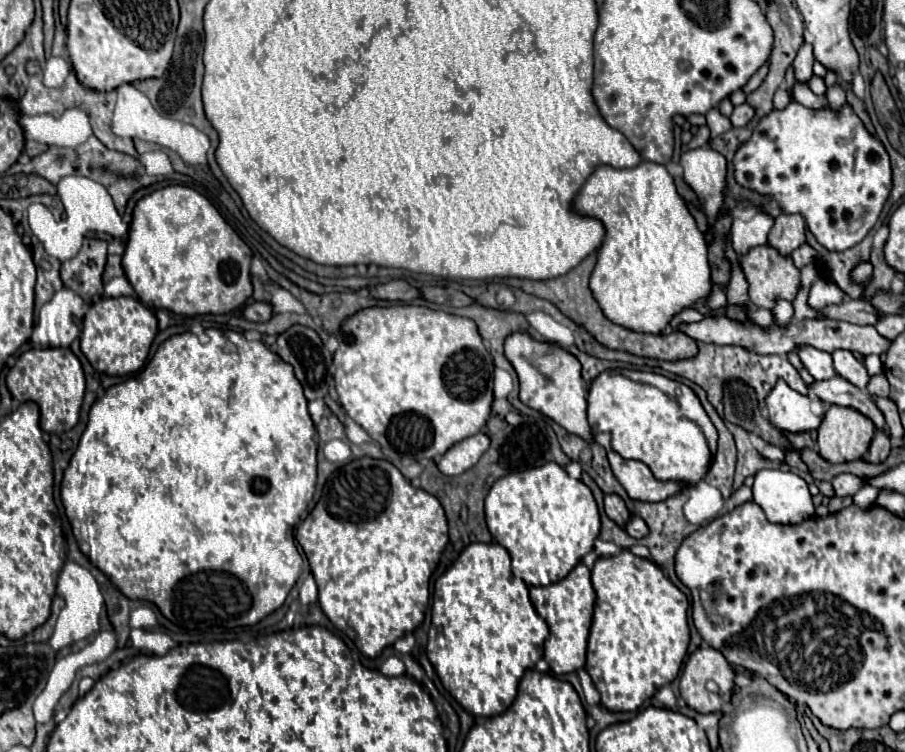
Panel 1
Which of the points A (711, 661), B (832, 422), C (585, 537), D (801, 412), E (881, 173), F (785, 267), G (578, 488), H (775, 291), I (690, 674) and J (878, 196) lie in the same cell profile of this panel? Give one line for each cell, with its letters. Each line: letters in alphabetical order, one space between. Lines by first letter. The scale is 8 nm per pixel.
A I
B
C G
D
E J
F H

